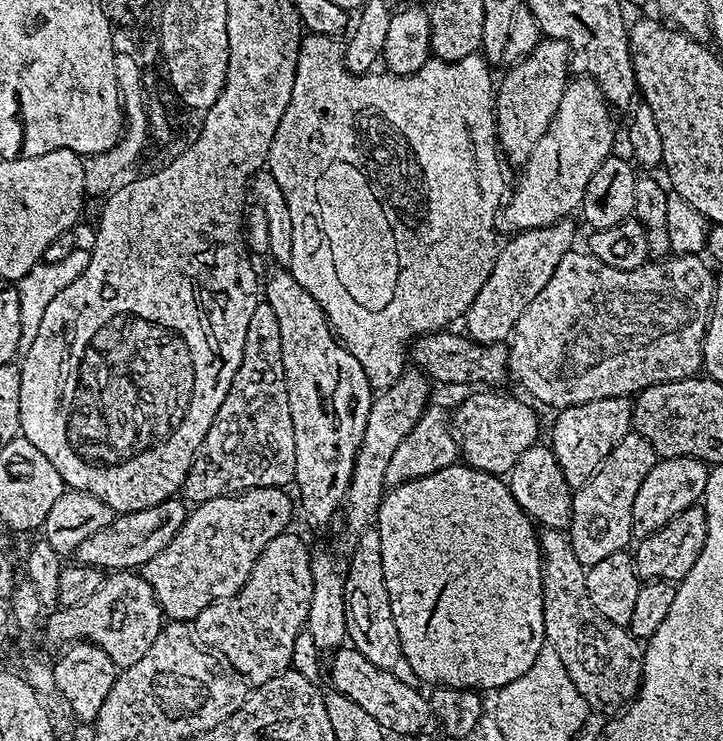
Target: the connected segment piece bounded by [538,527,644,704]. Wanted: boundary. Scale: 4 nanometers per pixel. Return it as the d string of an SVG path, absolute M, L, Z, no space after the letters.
M541 527L538 539L544 569L544 634L547 643L556 651L558 658L562 658L562 666L566 666L577 690L589 701L597 700L600 704L616 704L624 699L627 701L630 694L637 691L644 675L644 648L641 641L628 628L618 626L598 614L590 598L586 566L578 562L578 554L574 554L571 540L561 529Z

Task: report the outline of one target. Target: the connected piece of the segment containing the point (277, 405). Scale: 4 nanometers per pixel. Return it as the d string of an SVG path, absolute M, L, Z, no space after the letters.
M261 302L250 320L250 330L246 334L246 346L242 354L240 369L236 381L228 391L228 397L216 423L212 425L211 439L216 439L216 457L208 468L208 477L204 484L212 496L240 494L245 490L284 490L295 481L297 472L296 438L292 421L292 399L288 397L288 378L284 372L284 338L278 314L266 302Z

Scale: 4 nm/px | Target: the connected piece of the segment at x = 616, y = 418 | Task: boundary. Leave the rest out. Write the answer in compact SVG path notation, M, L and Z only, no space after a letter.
M611 396L605 400L562 408L555 413L556 425L552 428L550 447L560 466L560 476L565 485L568 483L572 490L579 490L590 482L590 478L594 478L602 462L606 462L612 449L621 443L622 437L629 431L632 406L633 401L629 397Z

